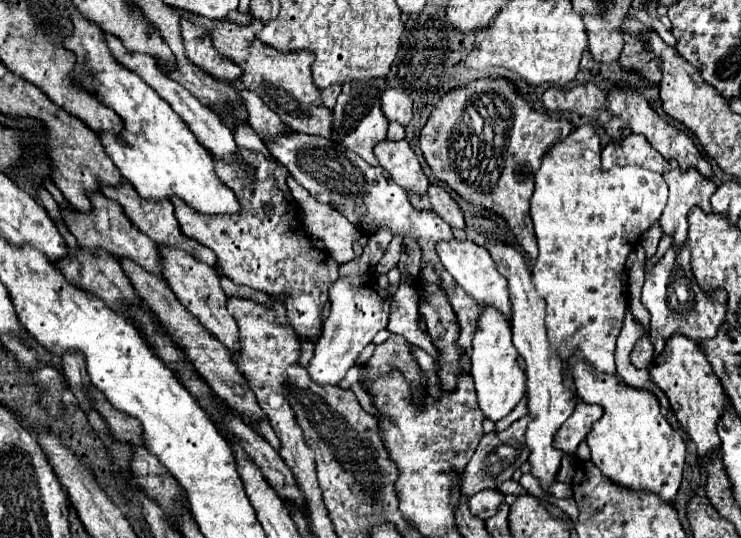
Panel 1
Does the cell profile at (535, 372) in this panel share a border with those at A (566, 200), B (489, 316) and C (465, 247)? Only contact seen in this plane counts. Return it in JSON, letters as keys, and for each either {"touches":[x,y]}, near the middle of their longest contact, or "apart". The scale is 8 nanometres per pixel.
{"A":{"touches":[546,332]},"B":{"touches":[512,337]},"C":{"touches":[504,278]}}

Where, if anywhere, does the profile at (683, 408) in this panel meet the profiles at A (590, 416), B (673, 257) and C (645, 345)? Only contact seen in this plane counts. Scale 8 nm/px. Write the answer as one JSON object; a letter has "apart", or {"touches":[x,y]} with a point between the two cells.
{"A":"apart","B":{"touches":[680,334]},"C":{"touches":[652,363]}}

